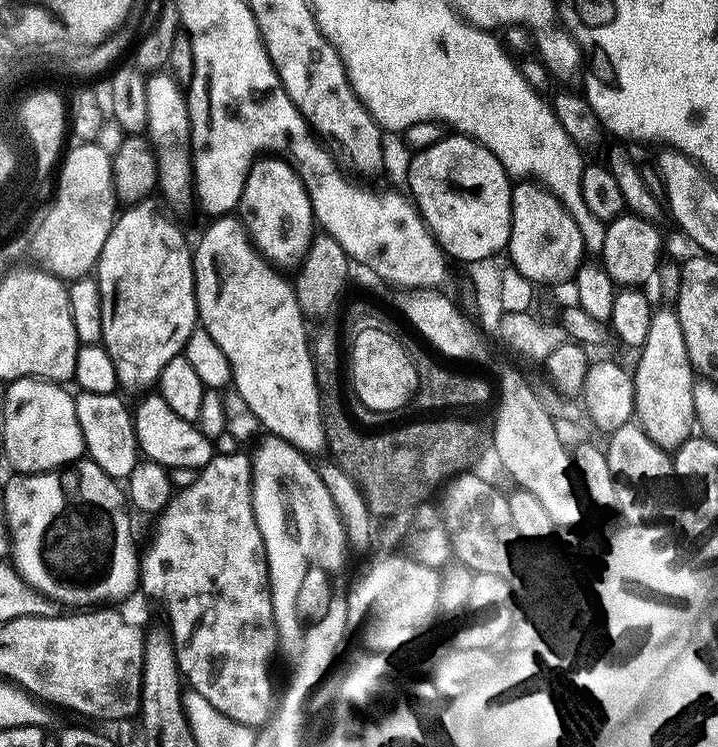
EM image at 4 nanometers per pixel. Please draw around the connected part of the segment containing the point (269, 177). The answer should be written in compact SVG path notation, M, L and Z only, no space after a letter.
M260 158L252 165L238 205L245 228L261 255L277 266L295 265L314 235L312 203L296 169L283 158Z

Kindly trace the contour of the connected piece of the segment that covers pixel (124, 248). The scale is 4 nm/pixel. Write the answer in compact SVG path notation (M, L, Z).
M156 198L140 200L136 204L125 207L117 215L110 234L106 238L106 246L102 246L102 254L96 262L94 275L100 293L102 294L102 347L110 354L110 362L114 362L114 370L116 371L116 383L121 389L123 388L148 388L159 381L162 374L162 366L166 366L166 362L170 362L170 358L181 355L183 353L186 342L190 338L192 331L198 327L198 313L196 310L196 269L192 266L193 249L190 247L190 240L184 237L184 232L160 209L160 204Z

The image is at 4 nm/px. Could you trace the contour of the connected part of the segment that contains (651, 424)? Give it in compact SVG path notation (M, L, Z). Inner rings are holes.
M657 307L653 311L650 334L646 334L646 342L639 349L638 355L640 361L634 367L635 419L659 448L675 449L693 435L696 415L692 393L694 369L686 350L686 338L682 338L680 320L671 307Z

